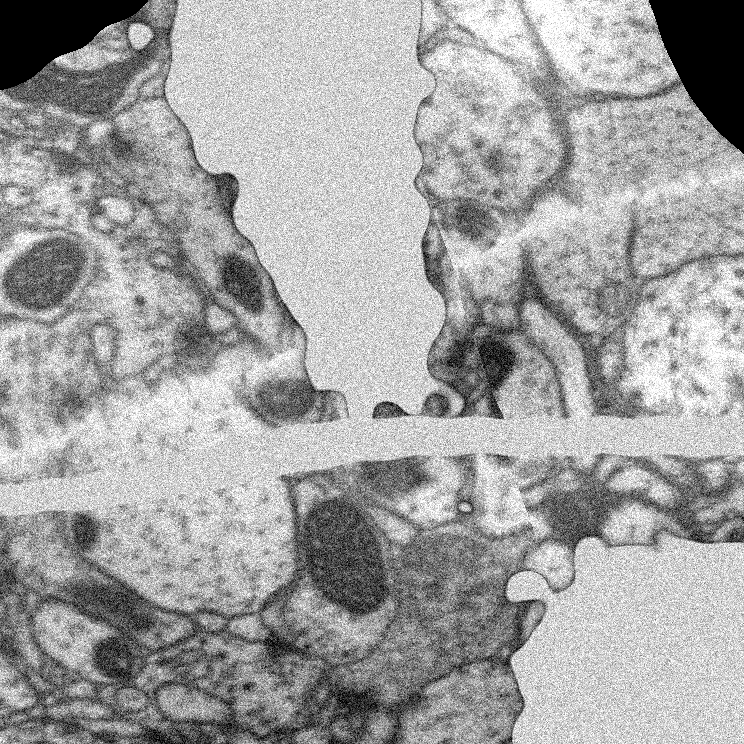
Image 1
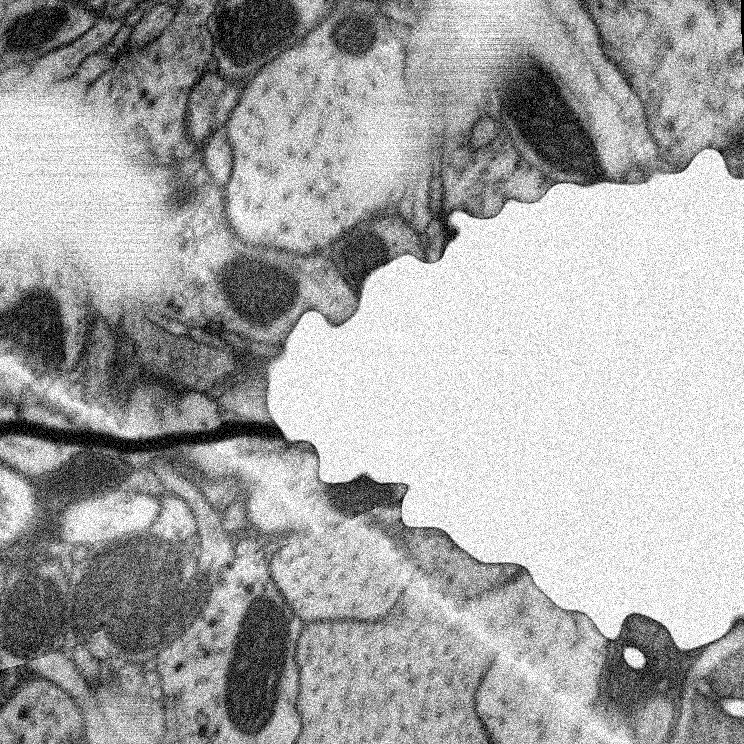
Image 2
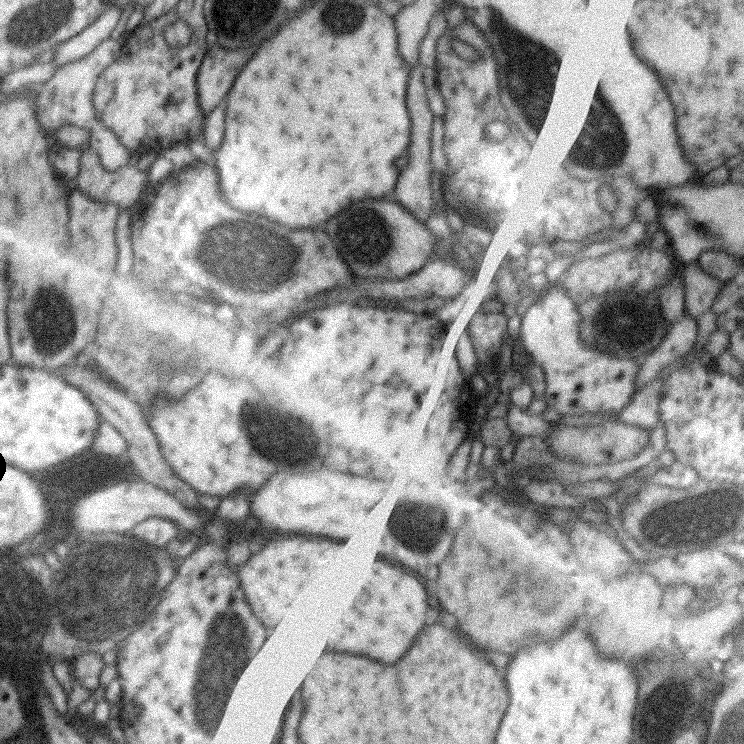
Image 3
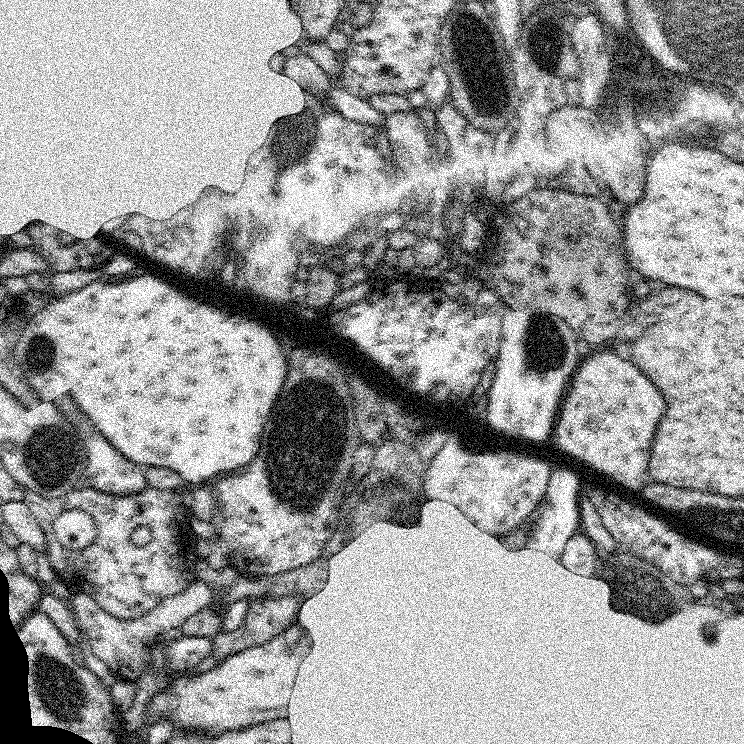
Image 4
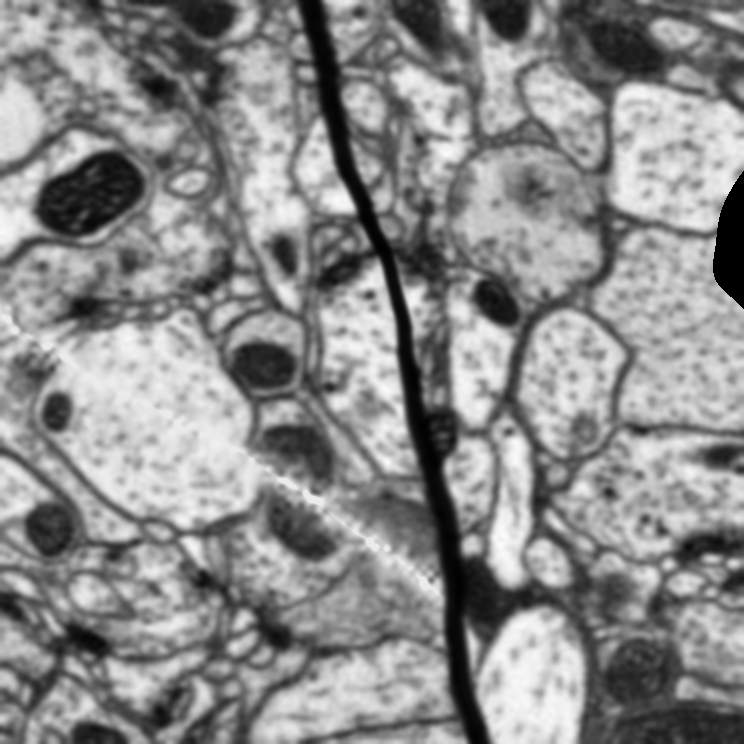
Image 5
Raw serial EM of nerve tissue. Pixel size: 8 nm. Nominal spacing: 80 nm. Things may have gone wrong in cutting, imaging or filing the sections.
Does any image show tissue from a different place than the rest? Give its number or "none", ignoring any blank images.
none

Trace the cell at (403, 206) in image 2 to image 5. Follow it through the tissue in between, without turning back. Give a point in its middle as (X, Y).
(224, 314)

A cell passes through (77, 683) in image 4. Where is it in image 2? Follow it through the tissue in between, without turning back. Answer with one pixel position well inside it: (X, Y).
(3, 29)

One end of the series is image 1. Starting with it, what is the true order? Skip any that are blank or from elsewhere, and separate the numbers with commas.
1, 5, 4, 3, 2

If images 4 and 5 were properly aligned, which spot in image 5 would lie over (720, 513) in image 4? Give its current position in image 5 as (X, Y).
(699, 446)

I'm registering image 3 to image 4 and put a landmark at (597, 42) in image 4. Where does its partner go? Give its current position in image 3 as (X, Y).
(722, 629)

